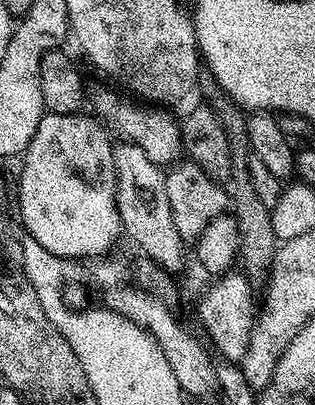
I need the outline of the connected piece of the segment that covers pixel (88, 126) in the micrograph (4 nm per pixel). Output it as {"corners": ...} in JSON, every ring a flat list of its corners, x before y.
{"corners":[[77,113,75,115,54,115,45,114,40,120,38,129,34,133,34,137,29,141,27,147,22,152,22,160,24,164,20,167,20,215,18,211,18,219,22,224,23,230,30,237,34,237,34,241,38,241,38,245,42,245,42,249,50,249,50,253,54,253,58,258,65,261,71,259,91,260,93,257,103,256,116,243,116,238,121,238,122,228,120,225,120,214,116,208,116,166,114,165,114,157,112,149,113,140,110,138,109,132,106,130,105,124,99,118,93,117,88,113]]}

